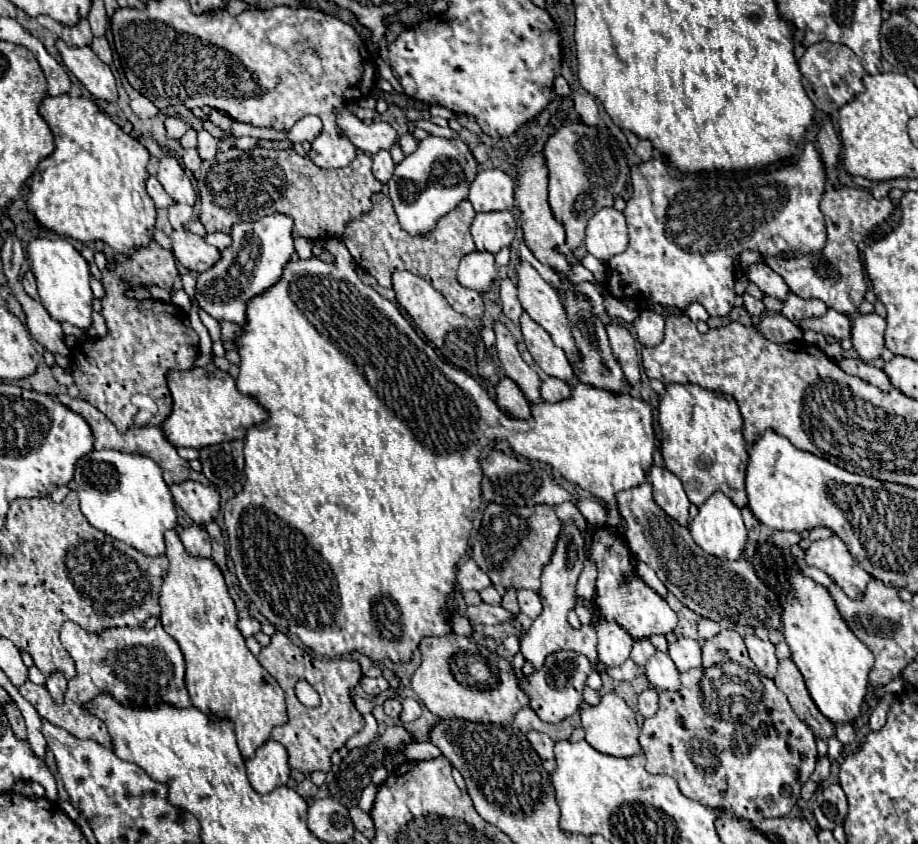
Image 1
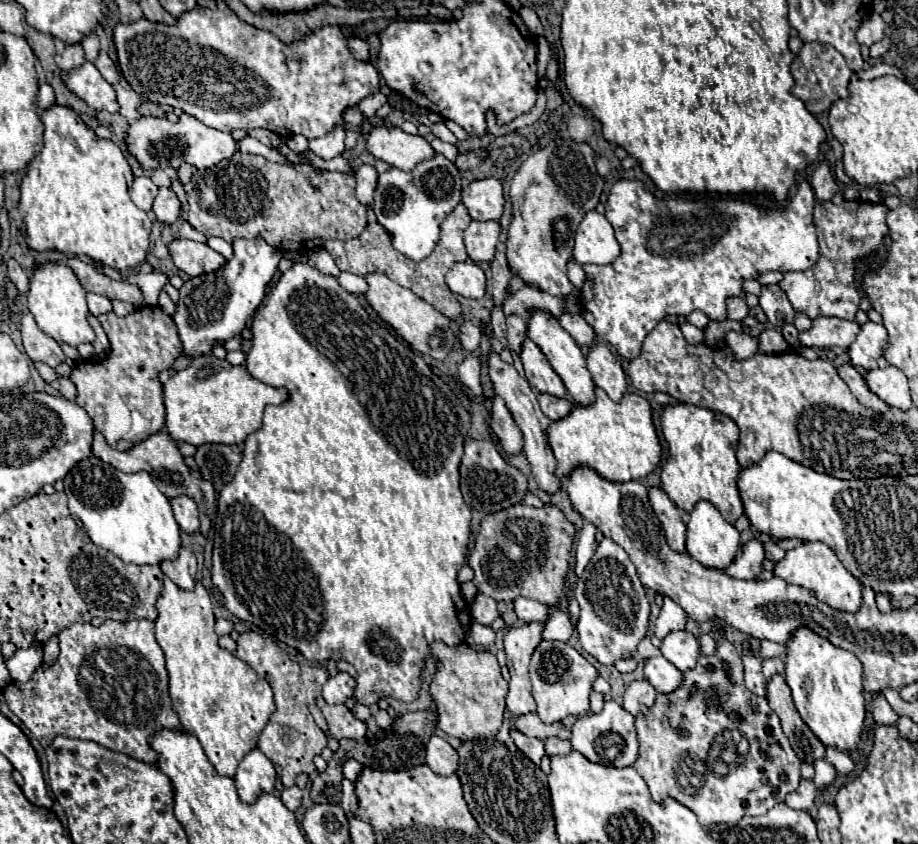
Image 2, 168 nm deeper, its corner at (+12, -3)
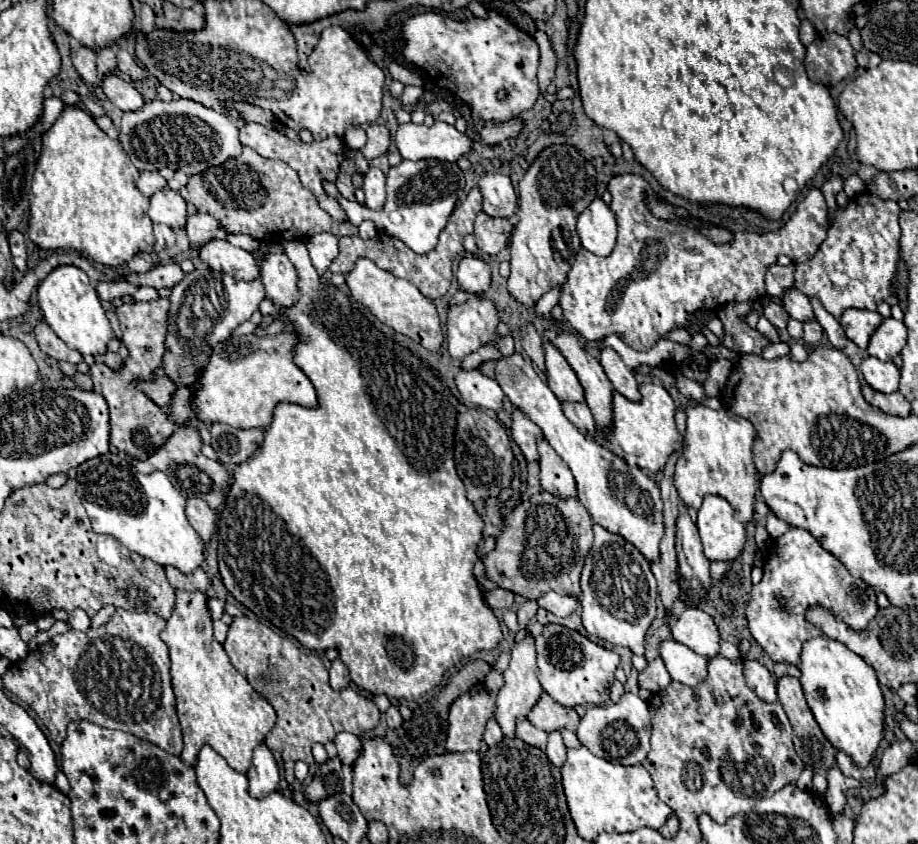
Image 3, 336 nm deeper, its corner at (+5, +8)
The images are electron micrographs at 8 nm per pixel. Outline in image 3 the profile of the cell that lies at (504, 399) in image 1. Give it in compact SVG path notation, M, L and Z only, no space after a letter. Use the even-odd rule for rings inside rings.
M517 407L513 409L511 419L513 419L513 423L511 423L513 441L521 447L527 461L537 461L539 453L537 453L537 443L535 441L541 437L541 429Z

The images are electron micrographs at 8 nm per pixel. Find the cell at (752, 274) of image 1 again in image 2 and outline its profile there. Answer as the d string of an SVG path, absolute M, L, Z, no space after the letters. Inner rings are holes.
M762 286L762 294L760 294L760 306L766 312L768 320L772 326L782 328L784 324L794 322L796 310L792 308L792 304L788 302L786 294L782 292L780 286Z

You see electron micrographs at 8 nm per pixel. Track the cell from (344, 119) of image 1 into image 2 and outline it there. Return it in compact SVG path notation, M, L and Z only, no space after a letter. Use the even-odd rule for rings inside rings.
M372 128L366 146L376 160L384 160L406 172L436 154L422 136L406 134L400 128Z

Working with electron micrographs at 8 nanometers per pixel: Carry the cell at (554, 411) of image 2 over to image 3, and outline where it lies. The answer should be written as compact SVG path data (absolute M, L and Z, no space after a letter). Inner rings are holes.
M563 401L563 413L565 417L581 431L581 433L591 433L595 429L595 419L585 403L577 401Z

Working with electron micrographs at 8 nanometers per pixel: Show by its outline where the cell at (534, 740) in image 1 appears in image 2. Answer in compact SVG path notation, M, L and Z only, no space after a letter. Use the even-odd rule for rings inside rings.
M512 728L510 734L512 734L512 740L514 740L514 744L518 746L518 750L520 750L524 756L528 756L534 764L540 764L540 760L542 760L542 756L544 756L544 742L538 740L538 738L524 736L524 734L520 734L516 728Z

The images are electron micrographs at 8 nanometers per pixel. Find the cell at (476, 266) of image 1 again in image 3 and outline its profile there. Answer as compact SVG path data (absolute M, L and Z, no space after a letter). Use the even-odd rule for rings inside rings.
M465 255L459 261L457 281L459 281L459 287L463 291L485 293L489 289L489 283L491 283L491 267L475 255Z

